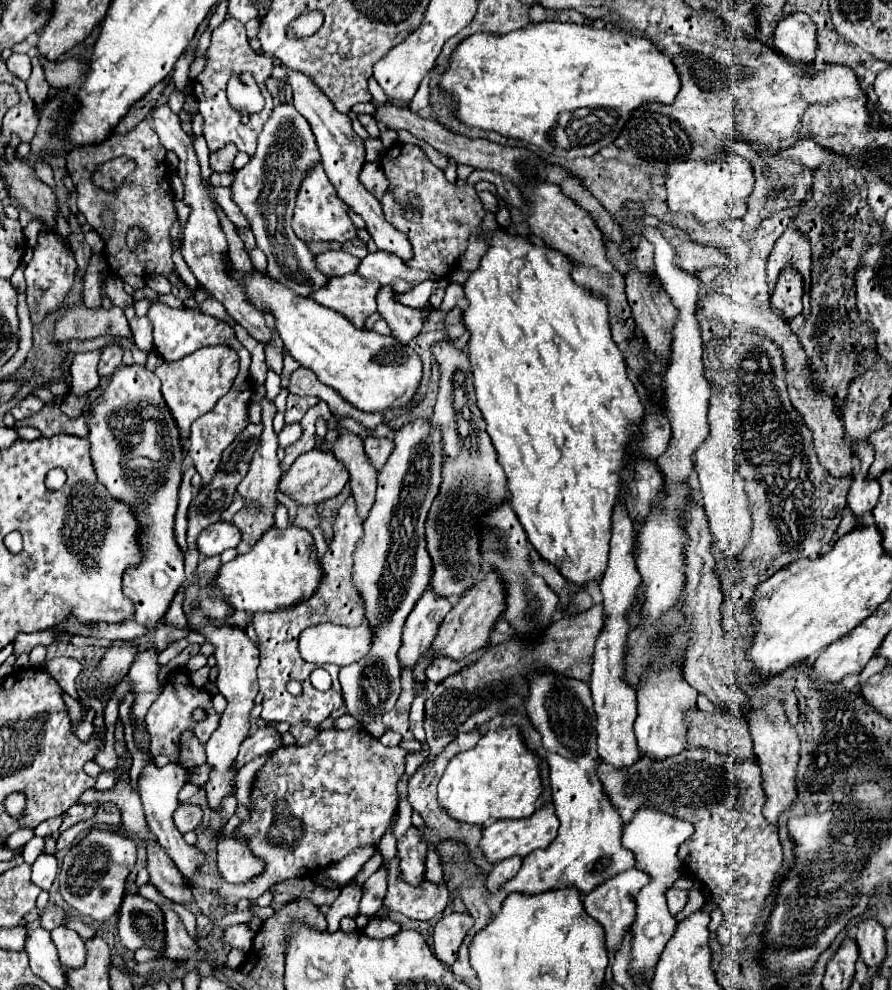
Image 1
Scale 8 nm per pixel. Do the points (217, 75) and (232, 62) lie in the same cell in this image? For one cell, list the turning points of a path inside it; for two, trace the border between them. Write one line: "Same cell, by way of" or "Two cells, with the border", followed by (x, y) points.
Same cell, by way of (219, 76)

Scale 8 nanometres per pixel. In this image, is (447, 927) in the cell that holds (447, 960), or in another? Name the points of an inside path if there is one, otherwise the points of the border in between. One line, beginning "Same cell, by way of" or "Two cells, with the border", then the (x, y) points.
Same cell, by way of (443, 944)

